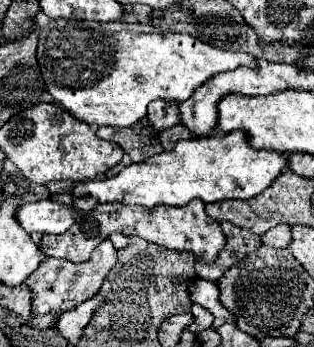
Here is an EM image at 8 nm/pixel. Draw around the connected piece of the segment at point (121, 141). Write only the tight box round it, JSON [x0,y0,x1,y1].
[96,119,162,177]

